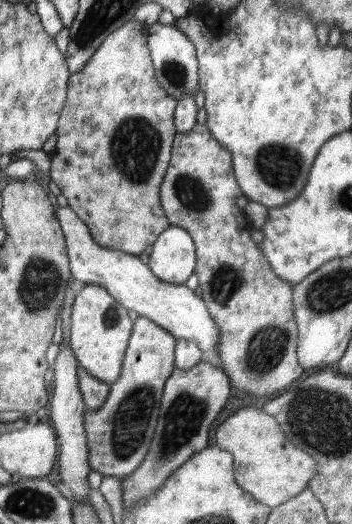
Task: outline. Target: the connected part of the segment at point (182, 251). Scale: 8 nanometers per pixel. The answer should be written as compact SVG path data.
M170 225L152 244L148 266L157 279L184 284L194 274L196 247L185 228Z

